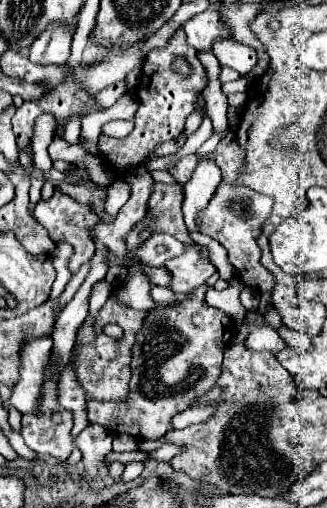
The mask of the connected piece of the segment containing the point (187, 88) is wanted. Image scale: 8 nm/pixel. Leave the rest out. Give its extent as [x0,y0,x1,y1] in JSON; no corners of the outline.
[98,30,208,172]

